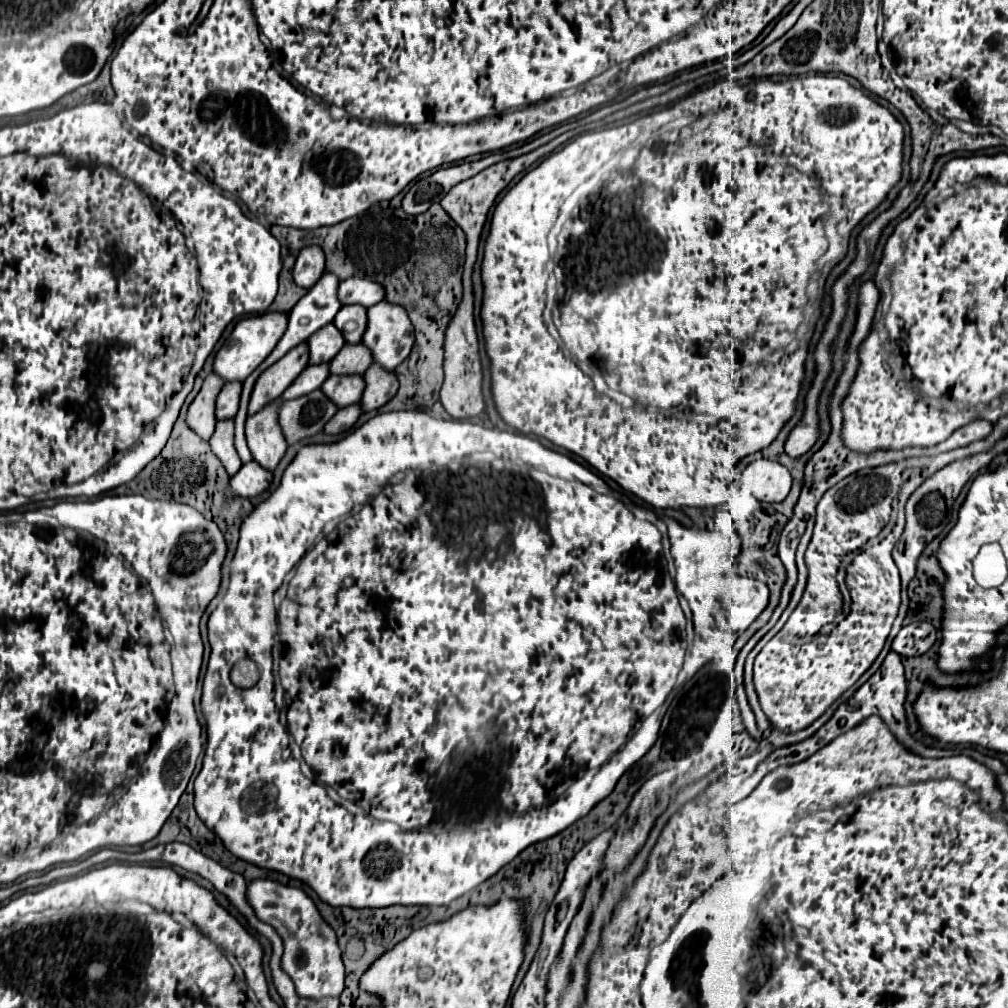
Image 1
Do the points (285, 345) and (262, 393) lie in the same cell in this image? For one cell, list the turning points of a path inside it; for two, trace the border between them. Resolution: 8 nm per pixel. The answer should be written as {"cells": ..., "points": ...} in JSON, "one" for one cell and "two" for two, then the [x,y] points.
{"cells":"two","points":[[273,364],[299,344],[306,342]]}

